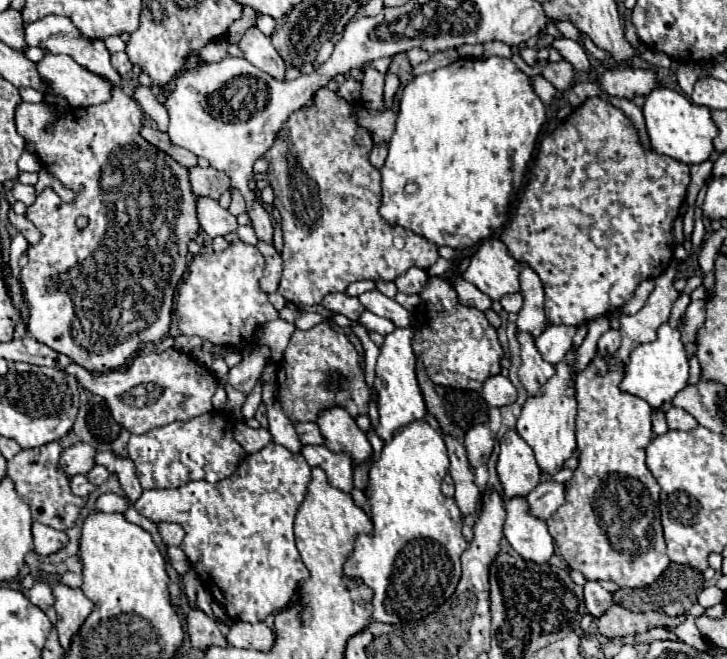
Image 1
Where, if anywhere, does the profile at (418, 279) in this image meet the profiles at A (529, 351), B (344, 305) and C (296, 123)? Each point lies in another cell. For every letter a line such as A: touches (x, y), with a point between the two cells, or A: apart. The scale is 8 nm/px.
A: apart
B: apart
C: touches (409, 268)

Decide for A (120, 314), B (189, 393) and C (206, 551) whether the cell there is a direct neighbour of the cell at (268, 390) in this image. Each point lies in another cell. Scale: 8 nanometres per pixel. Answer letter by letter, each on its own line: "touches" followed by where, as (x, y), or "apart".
A: apart
B: apart
C: touches (285, 447)

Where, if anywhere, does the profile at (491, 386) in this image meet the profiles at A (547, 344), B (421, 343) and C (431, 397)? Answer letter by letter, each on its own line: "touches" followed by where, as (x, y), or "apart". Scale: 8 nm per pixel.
A: apart
B: touches (487, 378)
C: touches (484, 399)

